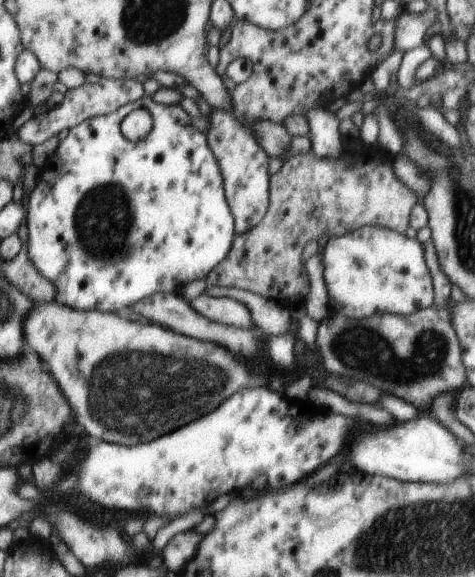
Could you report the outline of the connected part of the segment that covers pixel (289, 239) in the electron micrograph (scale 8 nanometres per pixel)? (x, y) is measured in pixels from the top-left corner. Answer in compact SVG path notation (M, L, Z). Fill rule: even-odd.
M310 151L298 154L286 161L281 169L273 174L273 199L269 204L268 215L251 232L236 235L232 251L209 273L209 286L236 287L283 303L286 307L304 303L309 295L310 282L303 269L303 249L309 241L318 240L323 233L329 238L344 236L346 233L363 228L364 225L378 225L397 229L405 234L411 224L411 211L418 202L417 194L396 176L391 157L371 157L353 153L353 161L345 159L325 159Z

